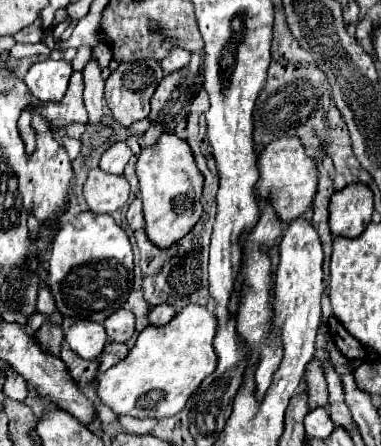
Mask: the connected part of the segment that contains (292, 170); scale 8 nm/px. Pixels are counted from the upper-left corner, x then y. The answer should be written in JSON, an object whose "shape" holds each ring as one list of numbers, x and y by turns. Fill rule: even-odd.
{"shape":[[295,136,279,138,279,140,273,140,271,144,267,144,259,156,257,166,259,166,259,182,257,182,259,198,261,200,269,198,283,222,291,222,293,218,309,214,313,198,317,194,319,172,317,172,315,160,305,154,305,146,299,138,295,138]]}

